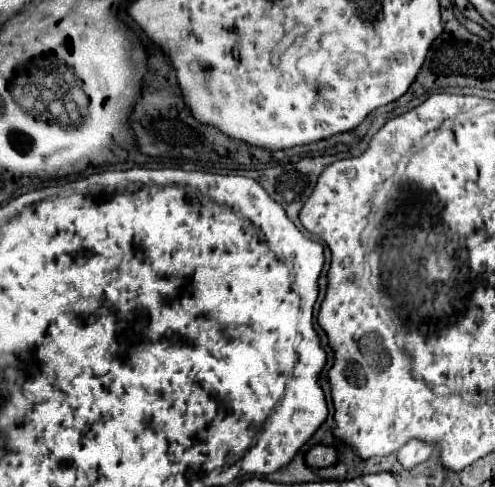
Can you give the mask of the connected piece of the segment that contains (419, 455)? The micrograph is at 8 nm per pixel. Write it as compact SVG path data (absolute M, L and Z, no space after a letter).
M410 440L406 446L402 446L402 450L398 450L398 462L404 468L412 468L420 462L424 462L432 450L434 450L434 442L424 442L424 440Z

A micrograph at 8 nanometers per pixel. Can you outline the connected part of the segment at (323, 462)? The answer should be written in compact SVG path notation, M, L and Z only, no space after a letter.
M314 446L306 454L306 464L312 468L326 468L338 462L338 450L334 446Z

